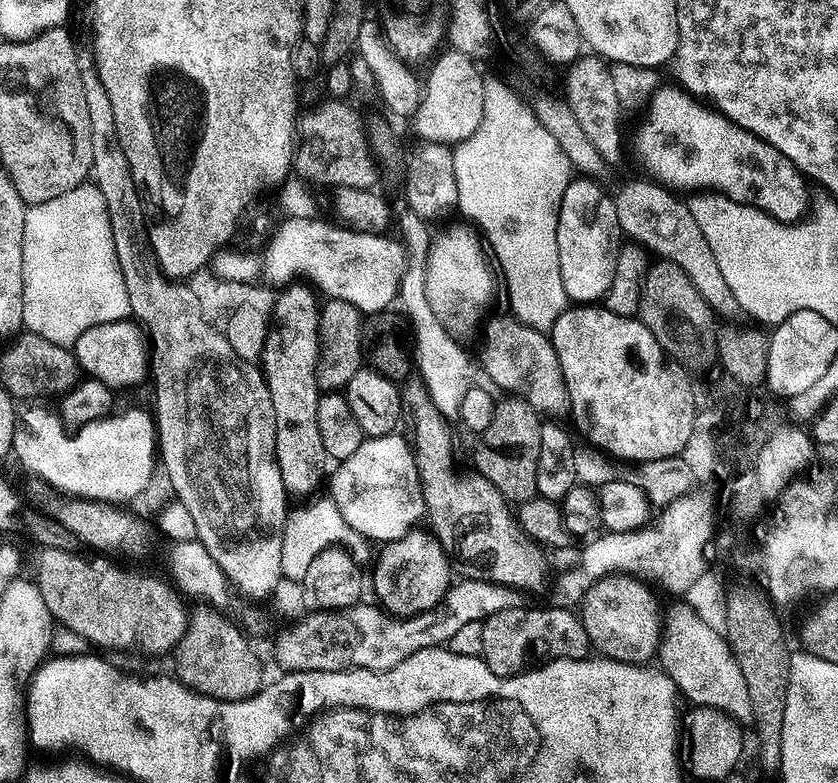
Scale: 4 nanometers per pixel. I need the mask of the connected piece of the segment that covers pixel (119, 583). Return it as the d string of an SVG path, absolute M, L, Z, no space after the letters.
M45 548L40 552L40 561L36 564L36 576L34 575L34 582L40 588L42 594L42 602L46 602L46 610L50 610L53 621L57 625L60 624L68 632L73 632L76 636L81 636L84 640L89 640L92 644L97 644L100 648L128 648L133 644L136 648L141 648L144 652L149 652L152 656L160 656L163 652L171 653L175 649L176 645L179 644L180 639L184 637L184 631L188 626L188 616L186 608L184 612L184 604L181 593L177 591L175 587L172 587L169 583L162 584L158 580L154 580L148 576L135 576L134 573L123 572L116 564L111 564L111 559L105 558L103 555L93 555L93 560L82 560L76 552L63 552L60 549L48 549Z

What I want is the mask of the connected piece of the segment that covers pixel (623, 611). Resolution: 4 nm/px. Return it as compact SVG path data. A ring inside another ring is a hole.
M616 574L602 576L584 594L578 615L588 635L588 643L601 657L623 664L648 664L660 646L662 608L656 605L657 593L643 581L621 578Z

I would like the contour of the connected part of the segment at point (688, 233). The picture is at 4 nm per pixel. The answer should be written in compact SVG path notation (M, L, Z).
M643 178L637 184L624 184L620 188L616 217L621 233L629 241L635 242L647 250L653 257L674 262L674 266L682 269L694 282L694 290L702 294L702 298L713 313L728 322L741 319L742 313L738 306L738 298L734 298L730 286L726 286L726 278L722 278L719 268L698 222L694 222L694 214L690 214L687 203L679 200L675 191L665 188L661 184Z

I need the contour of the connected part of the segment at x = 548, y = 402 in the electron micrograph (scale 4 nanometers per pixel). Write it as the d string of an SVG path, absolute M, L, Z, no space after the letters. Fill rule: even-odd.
M505 314L498 320L492 321L484 334L484 370L482 372L489 376L504 394L511 394L513 397L524 400L529 407L544 418L567 417L570 412L568 402L568 391L566 390L566 378L562 374L562 366L558 362L558 354L554 350L551 339L543 331L537 328L530 328L522 321L517 320L511 314Z

